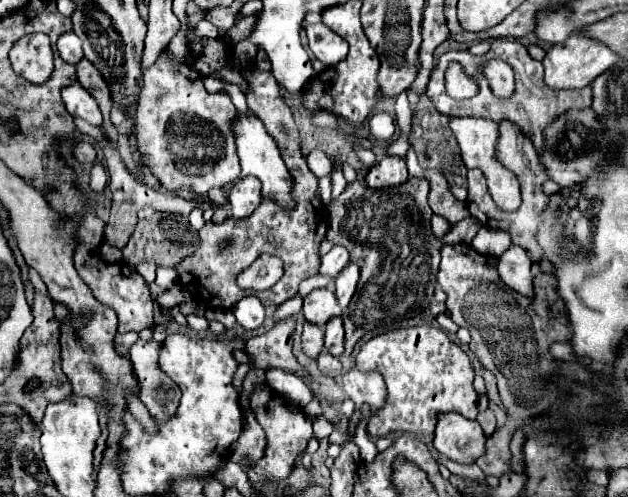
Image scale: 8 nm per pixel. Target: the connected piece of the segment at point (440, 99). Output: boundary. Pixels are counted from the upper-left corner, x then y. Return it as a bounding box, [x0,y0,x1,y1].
[427,39,591,149]

